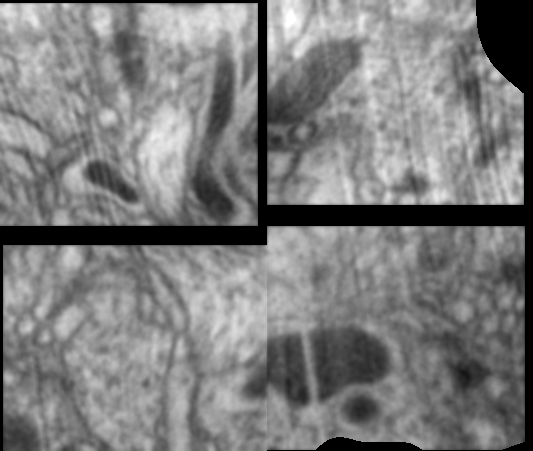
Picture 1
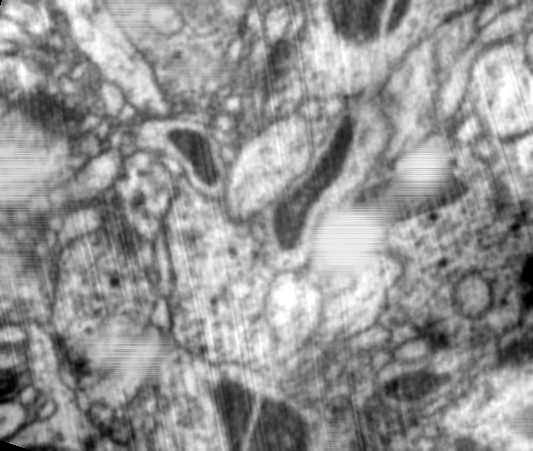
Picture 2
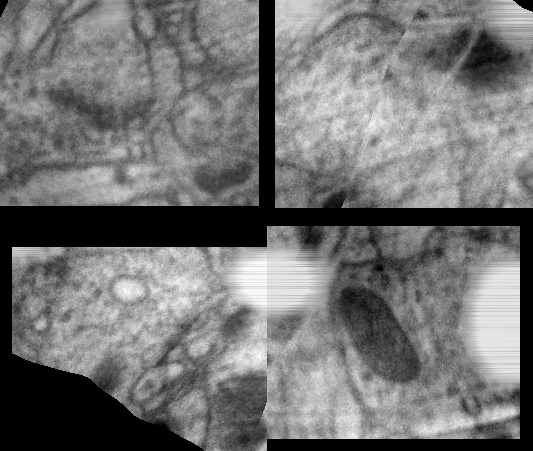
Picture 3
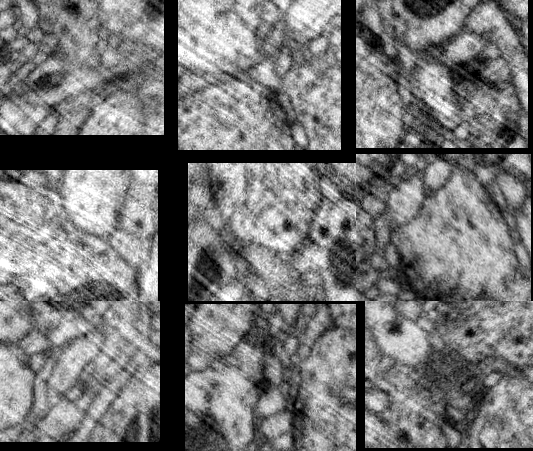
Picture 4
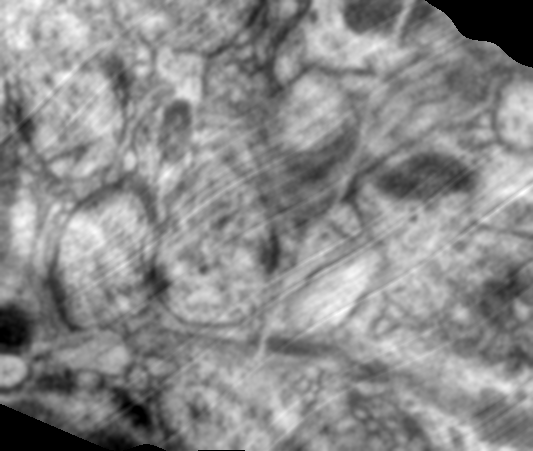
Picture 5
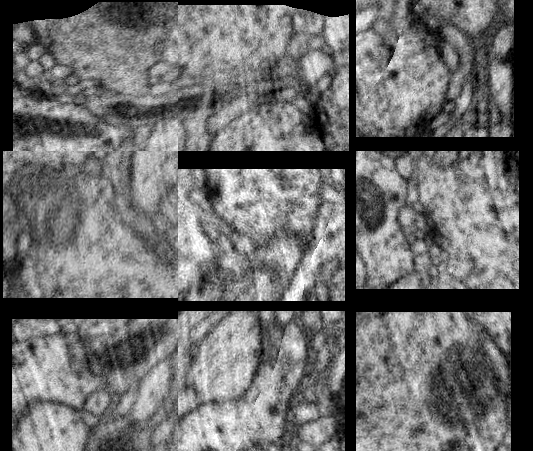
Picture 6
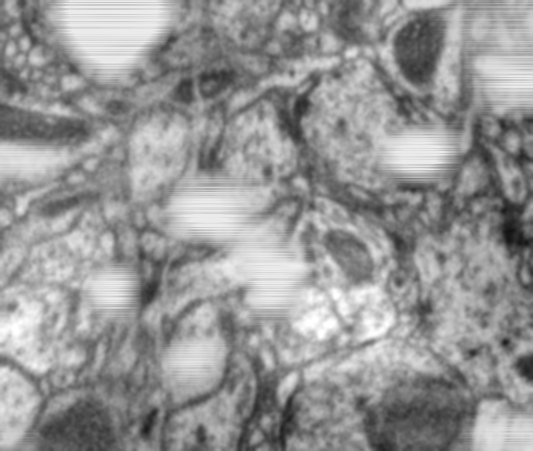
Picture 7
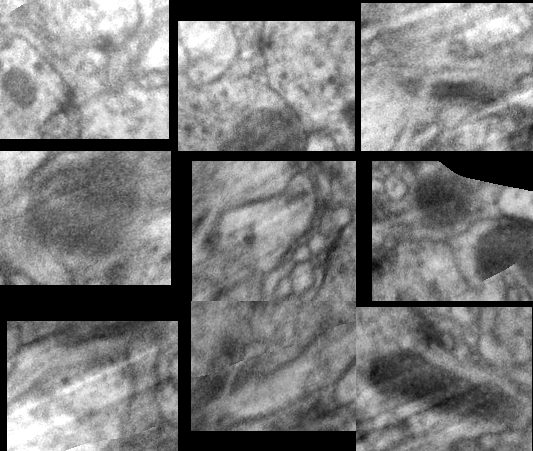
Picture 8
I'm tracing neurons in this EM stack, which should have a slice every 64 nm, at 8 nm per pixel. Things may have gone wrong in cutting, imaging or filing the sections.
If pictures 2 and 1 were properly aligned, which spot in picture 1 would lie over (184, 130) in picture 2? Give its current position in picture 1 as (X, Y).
(93, 164)

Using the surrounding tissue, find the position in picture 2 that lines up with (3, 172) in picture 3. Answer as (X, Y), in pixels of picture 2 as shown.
(50, 11)

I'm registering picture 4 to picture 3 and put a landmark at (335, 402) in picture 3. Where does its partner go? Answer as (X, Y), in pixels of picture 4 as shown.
(83, 362)

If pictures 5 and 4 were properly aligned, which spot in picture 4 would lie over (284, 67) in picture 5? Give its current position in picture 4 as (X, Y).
(250, 349)

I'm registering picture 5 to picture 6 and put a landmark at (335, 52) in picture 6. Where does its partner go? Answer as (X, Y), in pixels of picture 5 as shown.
(119, 343)

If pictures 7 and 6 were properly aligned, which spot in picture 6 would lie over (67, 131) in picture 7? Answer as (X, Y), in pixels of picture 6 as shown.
(92, 129)

